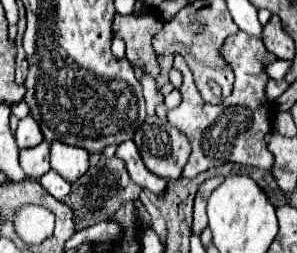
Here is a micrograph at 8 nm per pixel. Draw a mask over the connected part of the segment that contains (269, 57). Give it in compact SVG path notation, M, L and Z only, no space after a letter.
M240 31L236 37L230 37L224 43L222 53L228 63L234 63L236 81L234 81L234 93L230 97L226 97L220 105L204 103L204 99L198 95L198 89L192 79L192 71L186 65L186 59L182 55L176 55L176 59L174 59L174 67L182 73L184 83L180 87L182 103L180 103L180 107L168 111L168 121L180 133L184 133L188 137L188 141L192 143L192 155L182 171L182 177L186 177L186 179L192 179L198 173L212 169L216 165L222 165L226 161L254 165L254 167L260 167L266 171L270 171L274 167L274 157L266 147L264 135L268 131L272 131L274 117L278 113L276 103L272 103L266 97L266 85L270 81L270 77L266 73L266 65L274 63L276 55L268 53L260 39L256 39L244 31Z

